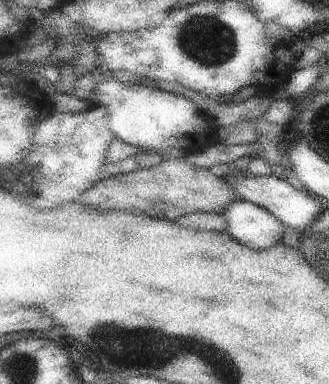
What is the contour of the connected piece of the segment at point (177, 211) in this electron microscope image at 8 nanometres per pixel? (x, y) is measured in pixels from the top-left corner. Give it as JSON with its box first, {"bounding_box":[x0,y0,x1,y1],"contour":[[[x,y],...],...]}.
{"bounding_box":[81,157,238,221],"contour":[[[185,157],[162,161],[154,168],[139,167],[128,174],[104,176],[94,188],[81,196],[84,206],[98,206],[102,210],[132,210],[154,218],[177,221],[187,214],[224,213],[238,199],[226,178],[215,176],[210,169],[200,168]]]}

